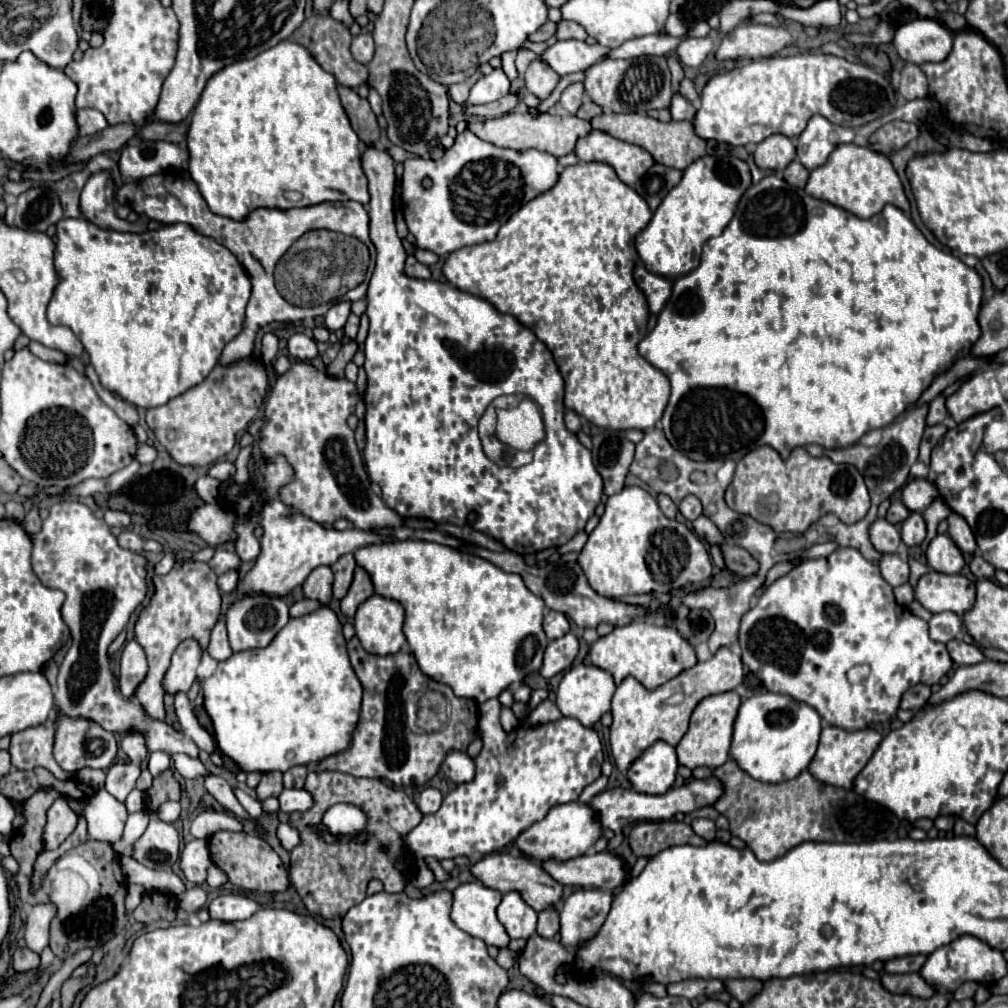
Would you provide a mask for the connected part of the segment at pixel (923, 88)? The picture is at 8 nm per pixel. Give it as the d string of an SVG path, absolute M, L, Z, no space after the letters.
M905 63L905 67L901 69L899 93L901 93L901 97L905 97L907 101L927 97L927 77L925 77L925 73L923 73L917 65Z

